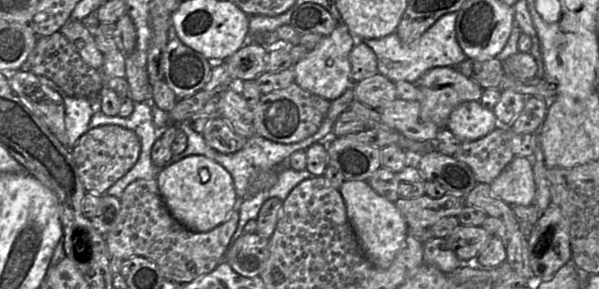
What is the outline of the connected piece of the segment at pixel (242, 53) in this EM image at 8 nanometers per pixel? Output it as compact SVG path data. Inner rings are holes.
M258 42L245 43L225 62L236 83L254 80L265 72L267 48Z

